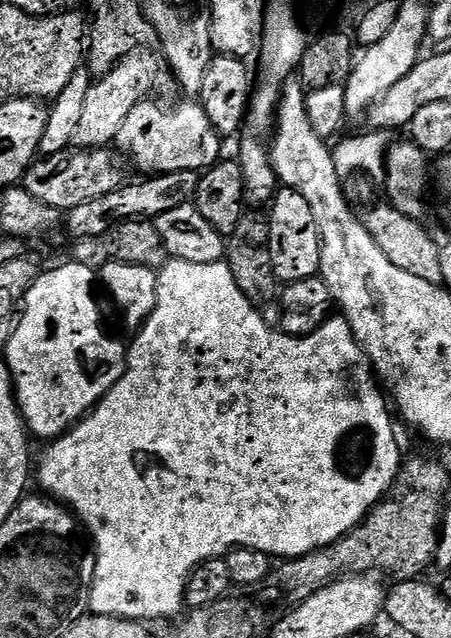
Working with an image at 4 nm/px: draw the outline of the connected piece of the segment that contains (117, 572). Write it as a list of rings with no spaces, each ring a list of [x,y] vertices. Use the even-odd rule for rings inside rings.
[[[172,259],[169,260],[163,269],[159,270],[158,303],[154,307],[154,311],[147,323],[133,337],[136,338],[133,339],[132,346],[130,344],[127,346],[124,373],[118,379],[118,383],[114,383],[112,390],[92,408],[92,412],[88,416],[83,417],[74,428],[63,433],[55,441],[51,442],[45,448],[48,450],[40,457],[40,485],[45,489],[41,490],[49,498],[55,499],[61,505],[71,508],[72,512],[82,522],[83,528],[90,534],[90,541],[94,546],[96,566],[94,567],[92,589],[88,593],[88,608],[91,612],[110,615],[111,617],[132,617],[135,621],[164,621],[165,619],[169,619],[168,617],[176,616],[176,618],[179,618],[186,609],[184,592],[188,586],[190,575],[203,561],[215,561],[223,558],[234,549],[257,549],[276,559],[295,559],[315,549],[333,545],[339,537],[344,537],[355,525],[360,524],[375,505],[379,505],[381,501],[385,500],[386,494],[396,483],[397,475],[402,472],[400,445],[396,442],[396,429],[392,426],[392,417],[388,414],[388,405],[384,402],[383,395],[380,394],[381,386],[374,376],[374,370],[368,356],[365,355],[362,347],[357,343],[354,337],[354,331],[347,318],[343,315],[329,316],[324,326],[318,331],[311,333],[308,337],[289,337],[287,333],[277,331],[273,326],[267,325],[264,322],[261,310],[250,299],[246,299],[246,295],[238,287],[238,283],[234,283],[234,275],[227,263],[224,261],[215,261],[214,263],[186,263],[185,261]],[[352,425],[368,425],[368,429],[372,429],[372,437],[376,437],[376,457],[372,457],[372,469],[368,469],[368,473],[364,473],[364,477],[358,478],[357,481],[348,481],[348,475],[336,473],[336,465],[332,465],[332,449],[338,448],[336,441],[340,438],[340,433],[344,433],[344,429],[352,429]]]

